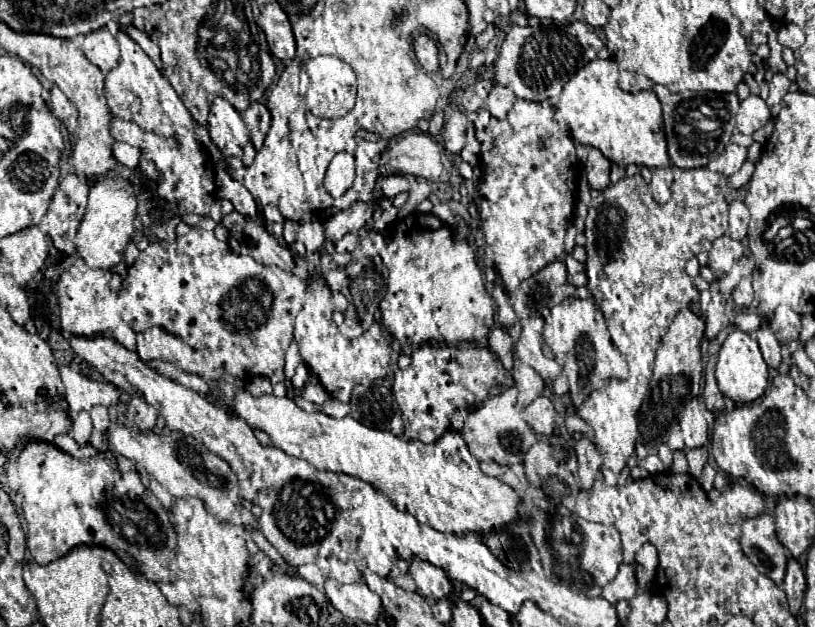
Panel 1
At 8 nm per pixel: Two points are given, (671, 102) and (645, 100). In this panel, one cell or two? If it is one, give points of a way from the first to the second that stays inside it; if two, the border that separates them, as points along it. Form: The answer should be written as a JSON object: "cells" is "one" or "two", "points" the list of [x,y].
{"cells":"two","points":[[652,90],[657,95],[657,98],[660,100],[662,106],[662,119],[664,122],[665,138],[667,143],[667,154],[672,168]]}

